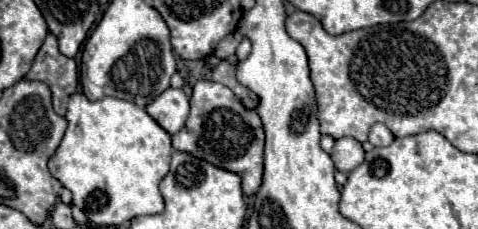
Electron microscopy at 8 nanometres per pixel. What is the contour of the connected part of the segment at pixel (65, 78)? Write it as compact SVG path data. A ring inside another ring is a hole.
M49 33L25 79L47 83L53 91L55 111L59 115L65 115L67 99L71 93L77 91L77 65L73 59L59 53L57 39Z

